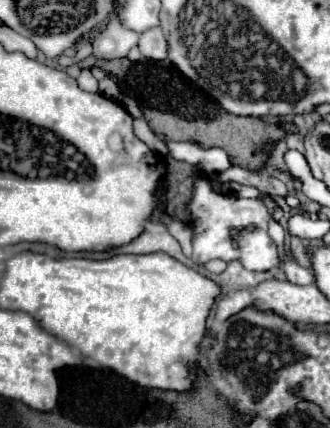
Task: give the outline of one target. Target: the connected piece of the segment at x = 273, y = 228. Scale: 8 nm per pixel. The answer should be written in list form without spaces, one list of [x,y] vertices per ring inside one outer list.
[[[270,217],[270,221],[268,221],[268,233],[270,233],[270,237],[274,239],[276,245],[280,245],[280,247],[284,245],[284,235],[286,235],[286,233],[284,233],[282,225],[280,225],[274,217]]]

